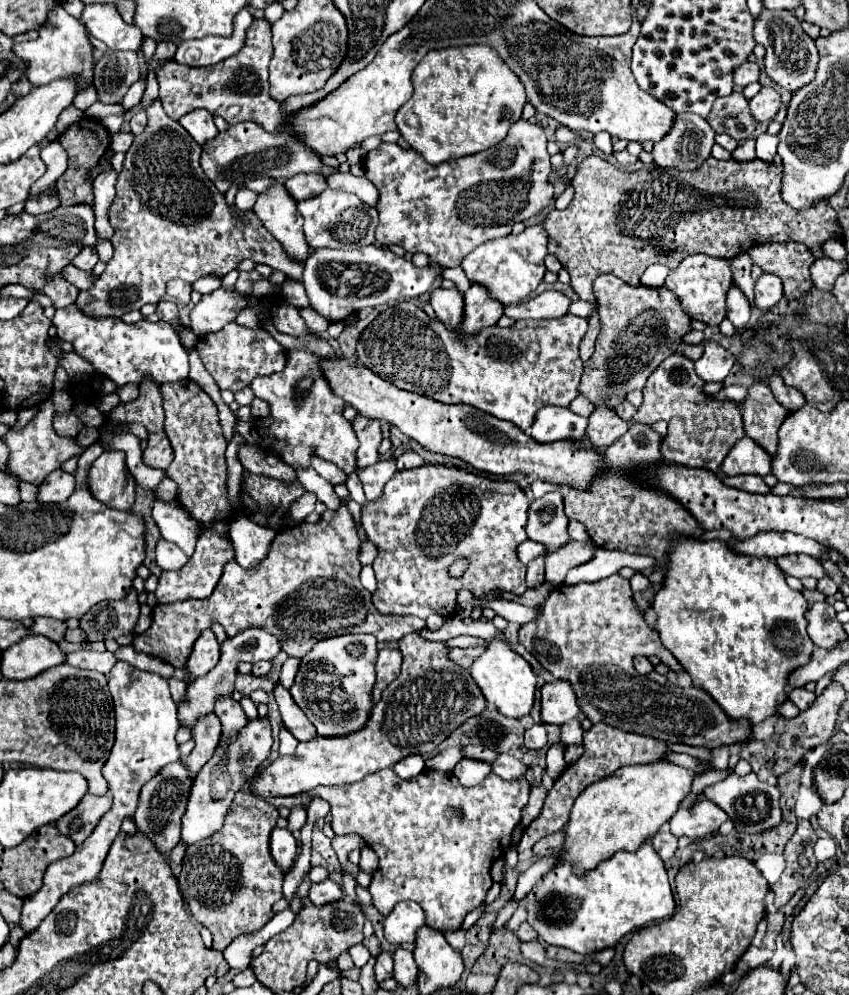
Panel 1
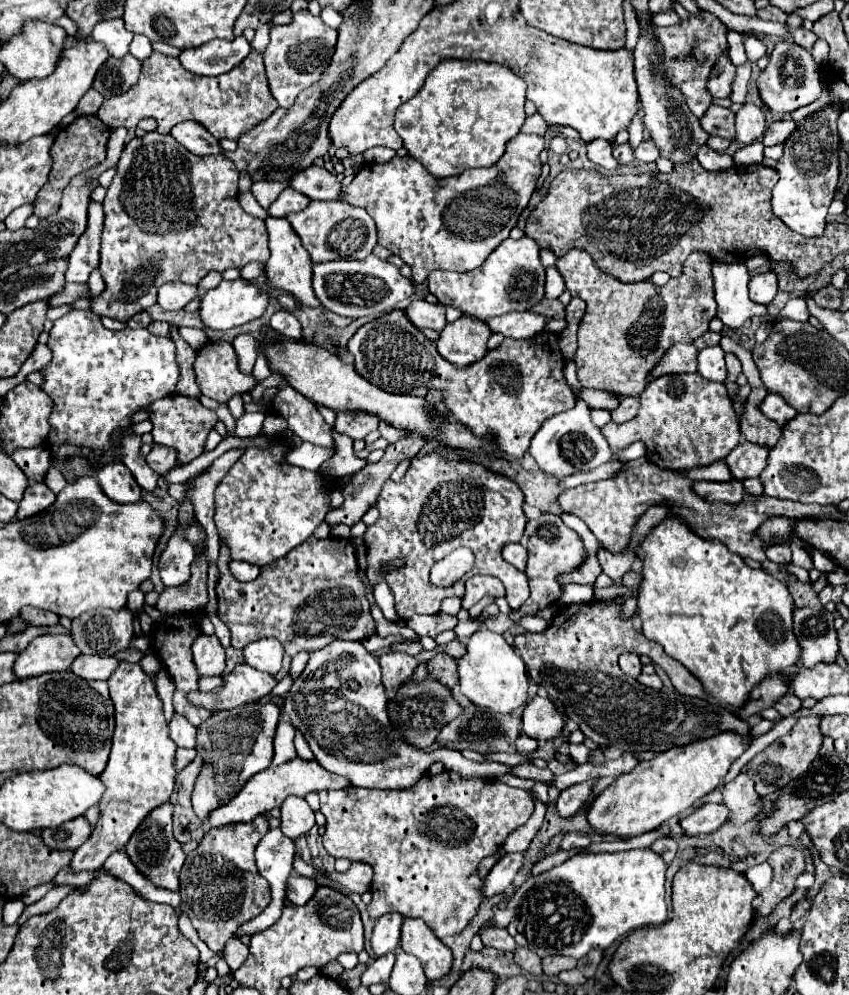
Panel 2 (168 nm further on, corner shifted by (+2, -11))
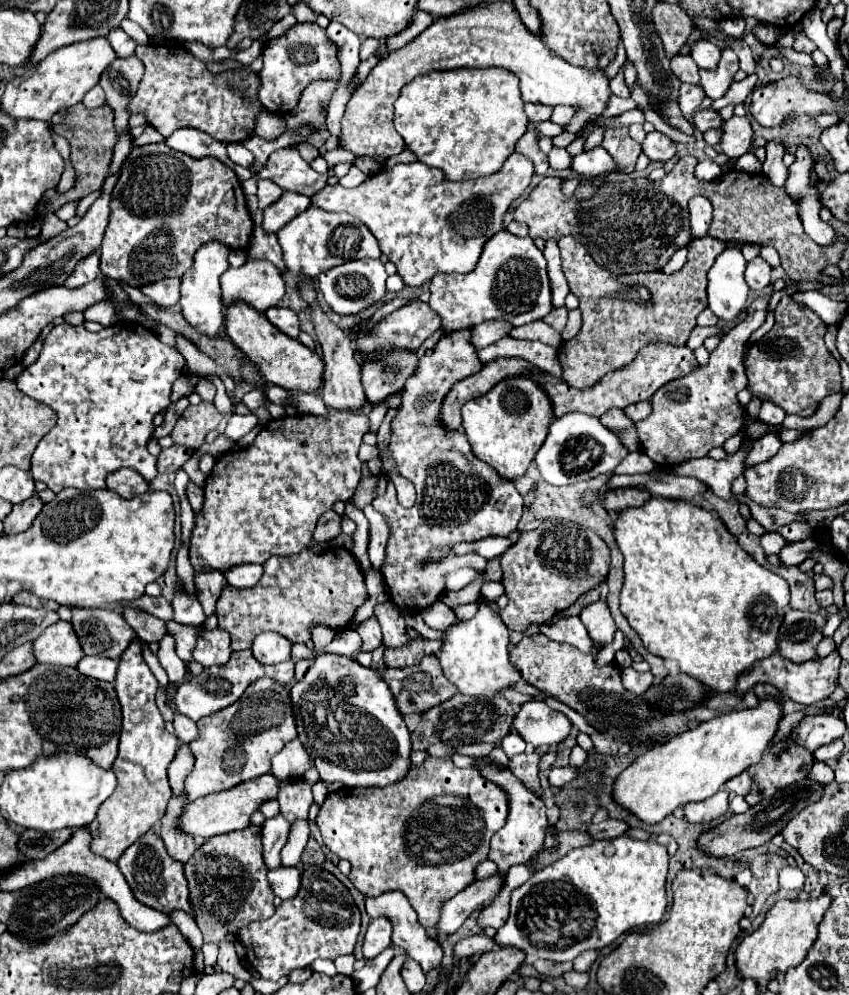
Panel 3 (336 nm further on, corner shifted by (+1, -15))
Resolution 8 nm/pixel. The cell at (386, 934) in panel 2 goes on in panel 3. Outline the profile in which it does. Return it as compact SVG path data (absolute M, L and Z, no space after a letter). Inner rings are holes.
M386 917L372 919L364 937L364 945L362 945L364 959L372 959L380 955L384 947L390 947L392 945L390 937L392 937L392 923Z

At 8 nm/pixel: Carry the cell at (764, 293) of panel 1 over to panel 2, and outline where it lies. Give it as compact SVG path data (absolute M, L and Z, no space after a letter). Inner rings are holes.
M757 273L749 281L749 297L755 303L767 305L777 293L777 275L775 273Z

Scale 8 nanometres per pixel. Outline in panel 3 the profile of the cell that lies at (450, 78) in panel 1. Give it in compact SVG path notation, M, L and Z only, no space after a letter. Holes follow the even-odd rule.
M492 67L486 71L460 69L460 71L432 71L420 75L408 83L394 103L394 127L402 135L406 147L418 157L418 161L442 169L446 179L464 181L498 173L514 151L516 141L526 133L528 117L524 113L524 101L520 95L520 79L508 69Z

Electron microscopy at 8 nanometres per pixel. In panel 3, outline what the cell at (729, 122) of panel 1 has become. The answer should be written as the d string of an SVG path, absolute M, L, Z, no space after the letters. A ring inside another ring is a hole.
M702 109L702 111L698 111L694 115L694 125L704 133L704 131L710 131L710 129L722 129L724 121L722 121L722 117L720 117L718 111L714 111L714 109L708 109L708 111Z

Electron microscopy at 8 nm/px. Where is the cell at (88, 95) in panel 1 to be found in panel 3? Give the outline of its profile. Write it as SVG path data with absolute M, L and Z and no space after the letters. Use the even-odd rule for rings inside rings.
M96 85L94 89L90 89L90 91L86 93L86 97L82 99L82 105L84 105L86 109L96 109L96 107L102 107L104 103L106 103L106 99L104 99L104 91L102 91L100 85Z

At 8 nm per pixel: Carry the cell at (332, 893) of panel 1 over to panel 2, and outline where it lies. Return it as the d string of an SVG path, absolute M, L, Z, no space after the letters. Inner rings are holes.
M291 875L291 879L287 879L287 899L295 905L305 905L315 893L315 887L317 887L315 879L303 879L301 875Z

